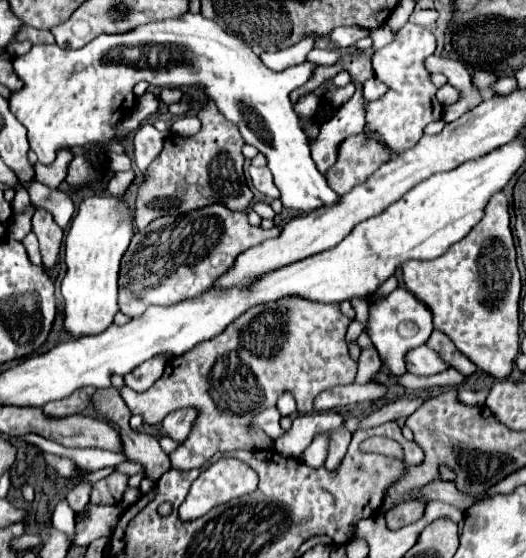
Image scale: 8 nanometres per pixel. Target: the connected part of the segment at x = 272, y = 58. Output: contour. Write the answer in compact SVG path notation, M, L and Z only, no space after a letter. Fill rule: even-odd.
M307 36L307 38L303 38L299 44L295 44L291 48L285 48L285 50L279 50L279 52L261 54L261 60L263 60L263 64L267 68L271 68L275 72L281 72L285 68L303 64L307 60L307 54L315 48L317 40L319 40L319 36Z

